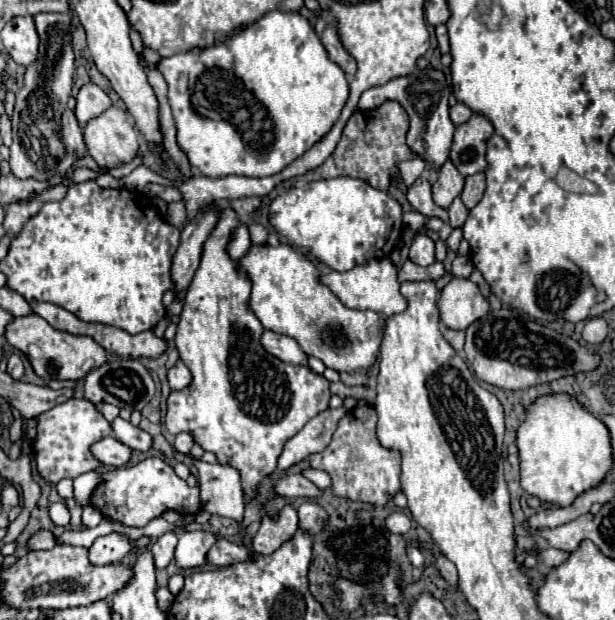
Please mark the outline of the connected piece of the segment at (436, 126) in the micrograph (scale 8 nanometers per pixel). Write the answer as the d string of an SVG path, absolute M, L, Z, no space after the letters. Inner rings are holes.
M430 68L426 72L416 72L414 76L394 78L390 82L386 82L384 86L374 86L374 88L366 90L364 94L384 94L384 96L388 96L386 100L400 102L410 116L410 130L408 130L408 138L406 138L408 148L414 152L414 156L420 156L422 160L432 164L434 170L440 170L440 166L448 160L448 152L450 152L452 136L454 136L454 124L448 118L450 88L448 88L444 74Z

